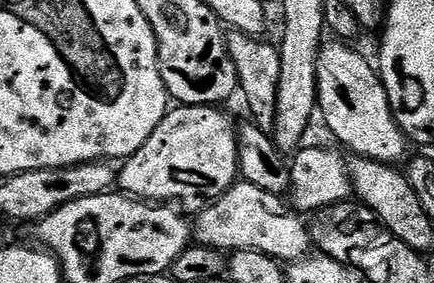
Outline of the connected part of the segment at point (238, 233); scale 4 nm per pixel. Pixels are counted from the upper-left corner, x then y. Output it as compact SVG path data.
M239 180L227 193L211 200L195 220L192 233L197 244L223 251L251 249L266 253L282 263L303 260L312 249L312 233L303 218L281 196L269 193L252 183Z

